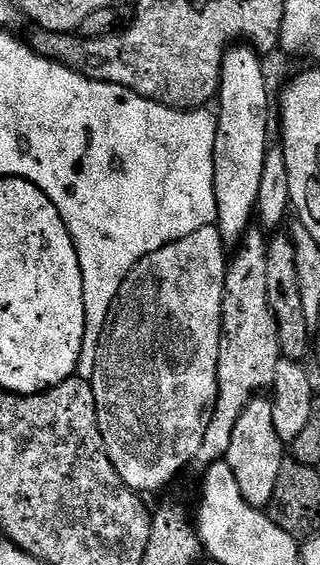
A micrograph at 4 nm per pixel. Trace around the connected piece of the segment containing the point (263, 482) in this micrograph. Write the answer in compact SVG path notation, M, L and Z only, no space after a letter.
M255 396L249 401L236 419L236 429L232 431L232 443L228 443L228 451L224 460L232 467L232 475L236 475L236 483L240 487L240 495L252 507L265 510L272 499L272 491L276 491L276 475L280 475L280 467L284 460L284 442L276 435L276 423L272 423L273 400L265 396Z

